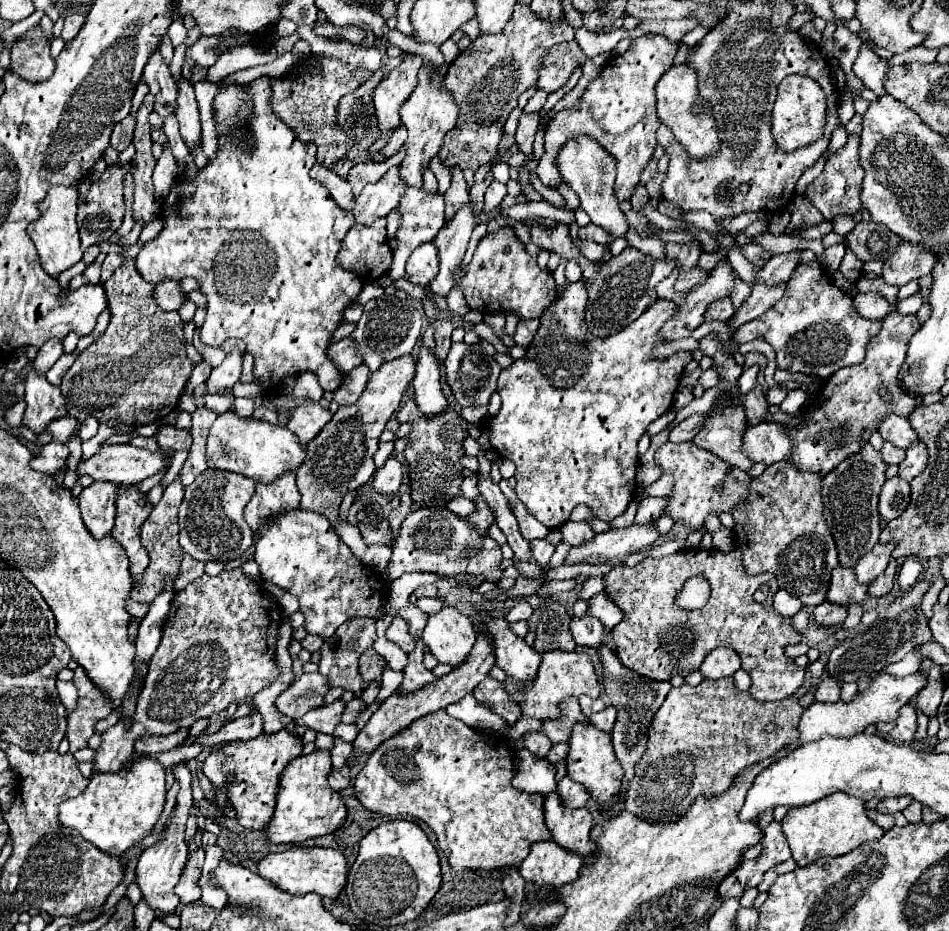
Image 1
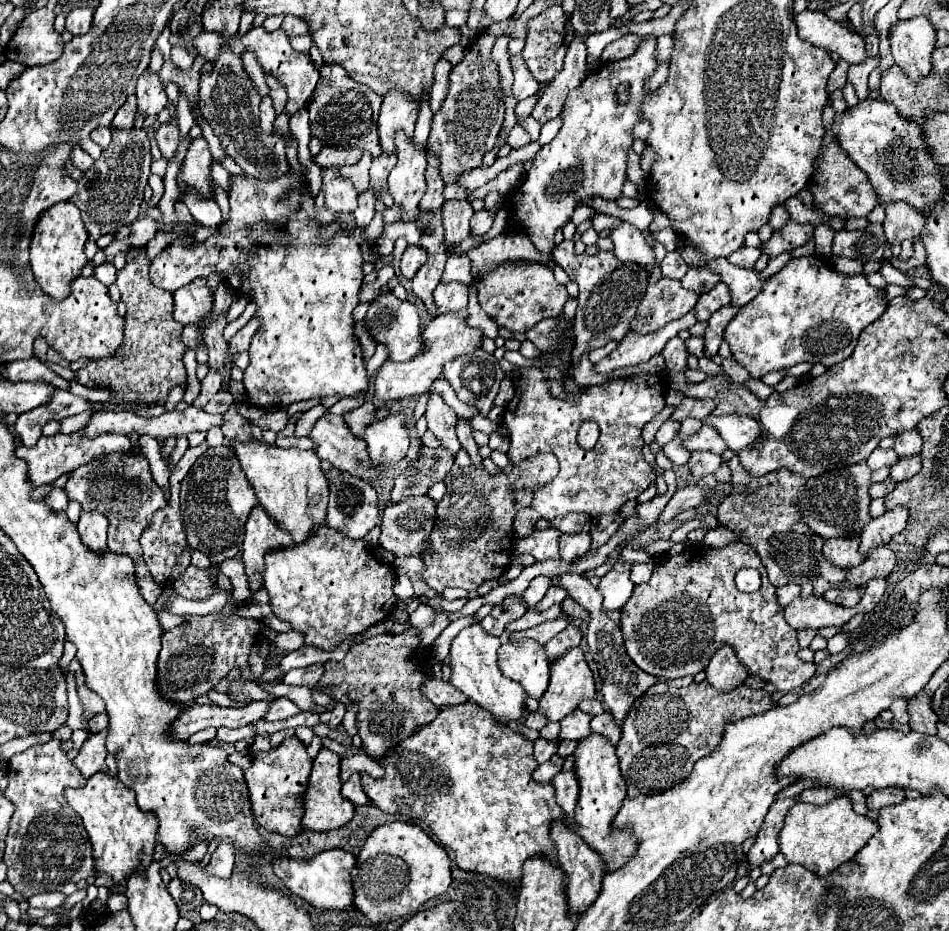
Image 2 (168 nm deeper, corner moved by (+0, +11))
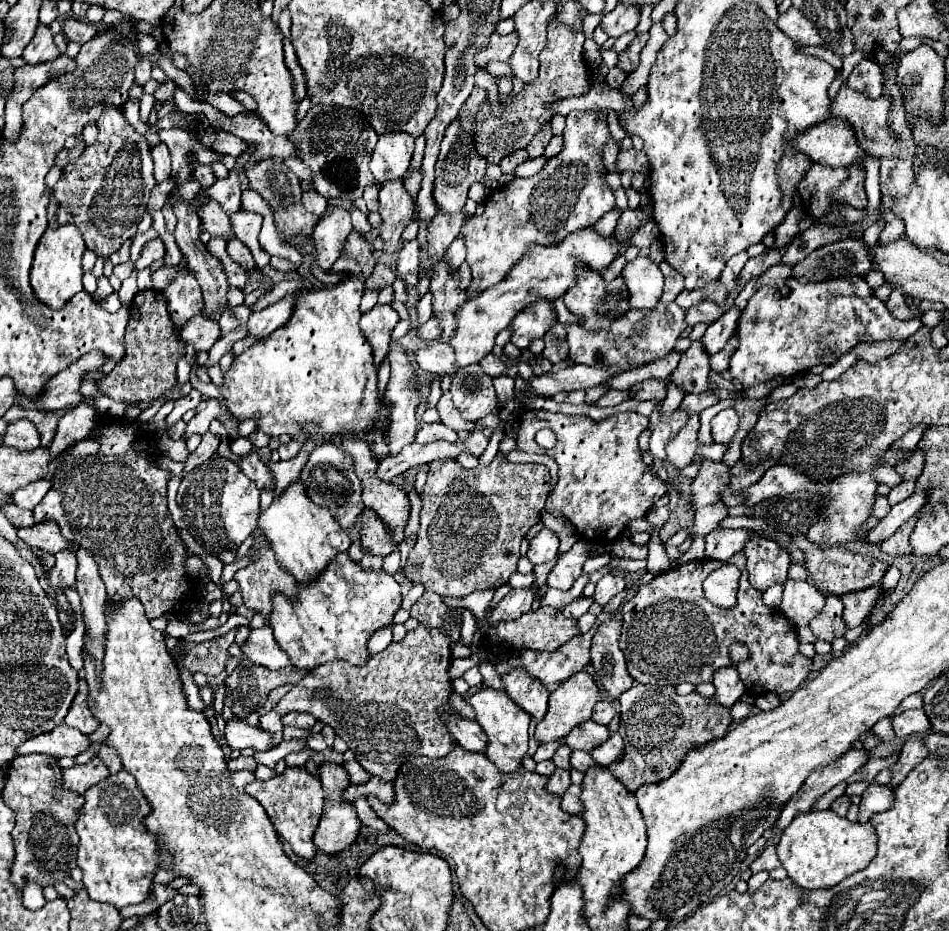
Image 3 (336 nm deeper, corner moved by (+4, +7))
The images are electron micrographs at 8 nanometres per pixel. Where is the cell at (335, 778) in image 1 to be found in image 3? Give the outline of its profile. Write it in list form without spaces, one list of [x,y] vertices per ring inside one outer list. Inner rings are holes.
[[[357,797],[353,805],[355,805],[357,815],[359,815],[359,819],[361,819],[363,825],[367,825],[371,829],[377,829],[377,831],[387,831],[387,825],[375,815],[375,811],[369,807],[369,803],[367,803],[365,797]]]

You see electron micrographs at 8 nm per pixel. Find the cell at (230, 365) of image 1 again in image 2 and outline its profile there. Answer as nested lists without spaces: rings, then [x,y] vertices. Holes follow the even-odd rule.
[[[251,317],[249,323],[243,325],[243,327],[233,335],[233,339],[229,341],[229,349],[231,349],[233,355],[249,349],[249,343],[251,343],[251,337],[255,335],[255,329],[259,329],[259,317]]]

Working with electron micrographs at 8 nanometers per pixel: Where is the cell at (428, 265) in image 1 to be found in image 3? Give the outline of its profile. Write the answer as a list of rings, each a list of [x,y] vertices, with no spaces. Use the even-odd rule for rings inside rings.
[[[409,241],[403,245],[397,261],[397,275],[411,287],[417,285],[419,279],[419,245],[415,241]]]

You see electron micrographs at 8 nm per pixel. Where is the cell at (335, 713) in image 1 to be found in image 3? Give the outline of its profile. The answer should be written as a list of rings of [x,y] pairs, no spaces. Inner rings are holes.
[[[227,721],[225,739],[231,749],[251,747],[255,751],[269,751],[273,745],[273,735],[261,727],[251,727],[245,721]]]

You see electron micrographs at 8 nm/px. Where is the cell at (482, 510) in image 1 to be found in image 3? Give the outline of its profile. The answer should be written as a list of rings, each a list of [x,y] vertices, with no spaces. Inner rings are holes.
[[[499,453],[489,465],[474,469],[461,467],[461,463],[451,457],[435,459],[429,463],[427,475],[421,497],[421,529],[415,547],[409,551],[405,577],[413,583],[421,583],[427,591],[449,597],[465,597],[477,589],[497,589],[507,583],[509,575],[517,571],[521,539],[541,521],[543,501],[547,499],[551,485],[549,469],[537,463],[509,463]]]

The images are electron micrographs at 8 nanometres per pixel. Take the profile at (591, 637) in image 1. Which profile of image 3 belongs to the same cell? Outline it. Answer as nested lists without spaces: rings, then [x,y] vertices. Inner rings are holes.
[[[579,597],[579,599],[575,599],[573,603],[569,603],[563,609],[563,615],[565,617],[571,617],[571,619],[579,619],[583,613],[587,613],[587,609],[591,607],[591,603],[593,603],[591,597]]]

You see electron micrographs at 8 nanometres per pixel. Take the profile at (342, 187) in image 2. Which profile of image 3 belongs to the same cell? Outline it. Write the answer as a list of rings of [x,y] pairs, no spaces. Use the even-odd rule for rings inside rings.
[[[345,207],[325,209],[325,213],[319,217],[311,239],[317,249],[317,265],[323,271],[329,271],[335,259],[343,253],[343,245],[351,229],[351,213]]]

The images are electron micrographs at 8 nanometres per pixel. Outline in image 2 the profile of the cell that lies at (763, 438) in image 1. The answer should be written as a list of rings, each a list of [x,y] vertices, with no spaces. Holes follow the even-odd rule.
[[[737,413],[709,415],[705,419],[705,423],[711,425],[715,431],[719,431],[719,435],[727,443],[727,447],[735,449],[735,451],[751,447],[761,437],[757,421],[747,415],[737,415]]]

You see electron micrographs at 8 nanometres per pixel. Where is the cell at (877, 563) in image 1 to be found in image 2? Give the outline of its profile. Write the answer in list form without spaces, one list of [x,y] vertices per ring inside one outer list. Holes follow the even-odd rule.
[[[899,505],[899,507],[891,509],[891,511],[885,511],[881,517],[871,519],[871,525],[867,525],[867,529],[863,529],[863,533],[861,533],[859,553],[863,557],[867,557],[867,553],[871,549],[887,545],[893,535],[897,535],[897,533],[901,533],[905,529],[907,517],[909,517],[909,509]]]

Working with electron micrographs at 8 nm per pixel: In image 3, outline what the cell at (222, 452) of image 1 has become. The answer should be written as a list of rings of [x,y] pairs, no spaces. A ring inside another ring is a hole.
[[[293,481],[281,491],[279,497],[273,499],[265,511],[261,511],[259,529],[271,541],[275,559],[295,577],[297,583],[315,579],[327,567],[331,557],[347,551],[351,545],[349,535],[339,527],[331,513],[309,499],[307,489],[301,481]]]

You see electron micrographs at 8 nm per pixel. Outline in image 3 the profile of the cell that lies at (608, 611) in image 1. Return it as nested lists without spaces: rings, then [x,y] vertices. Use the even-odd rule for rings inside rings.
[[[607,573],[607,575],[603,575],[603,577],[597,581],[593,599],[595,599],[599,605],[607,605],[607,603],[609,603],[617,593],[621,593],[623,589],[625,589],[625,579],[623,579],[623,575],[619,575],[619,573]]]

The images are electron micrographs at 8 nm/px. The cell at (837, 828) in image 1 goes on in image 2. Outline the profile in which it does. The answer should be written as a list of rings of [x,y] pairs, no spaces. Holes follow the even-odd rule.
[[[843,795],[827,805],[813,805],[813,803],[793,805],[783,819],[783,829],[779,833],[779,847],[789,863],[799,863],[805,869],[813,871],[817,877],[827,877],[839,865],[851,861],[875,833],[877,823],[871,821],[869,817],[857,815],[851,809],[849,797]]]

